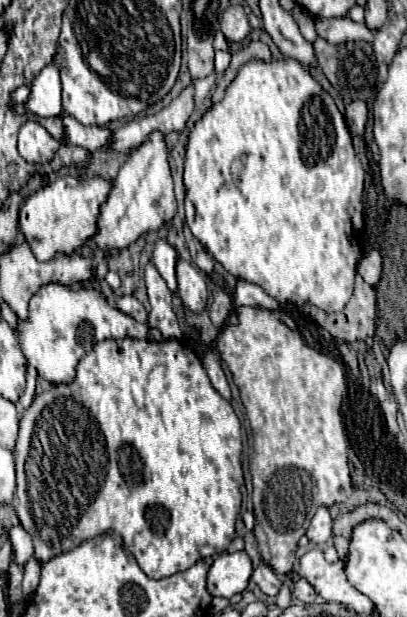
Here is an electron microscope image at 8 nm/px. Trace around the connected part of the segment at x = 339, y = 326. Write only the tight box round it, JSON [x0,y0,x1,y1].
[310,276,376,342]

